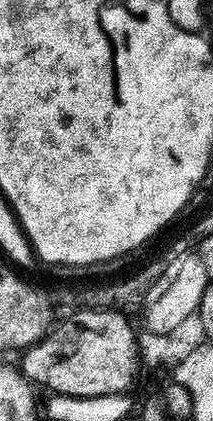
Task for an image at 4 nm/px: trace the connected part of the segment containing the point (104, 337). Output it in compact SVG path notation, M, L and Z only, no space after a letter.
M78 309L71 319L46 332L40 342L32 344L21 352L20 370L31 384L39 388L47 387L47 392L56 395L71 395L72 397L101 397L104 394L120 394L129 392L134 378L140 368L138 354L138 336L136 327L129 323L127 316L120 311L109 309Z

